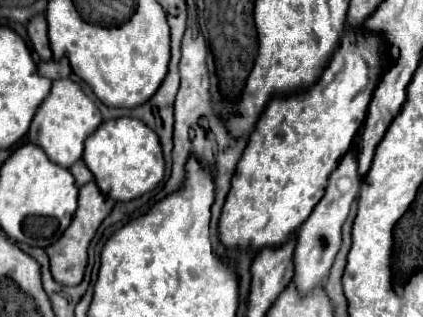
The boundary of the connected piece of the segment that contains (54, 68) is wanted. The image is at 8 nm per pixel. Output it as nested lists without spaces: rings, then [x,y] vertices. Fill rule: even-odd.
[[[52,59],[50,63],[40,63],[40,65],[38,65],[38,71],[40,71],[42,77],[52,79],[52,81],[56,81],[56,79],[66,79],[66,77],[72,73],[68,59],[60,59],[60,61],[54,61],[54,59]]]

